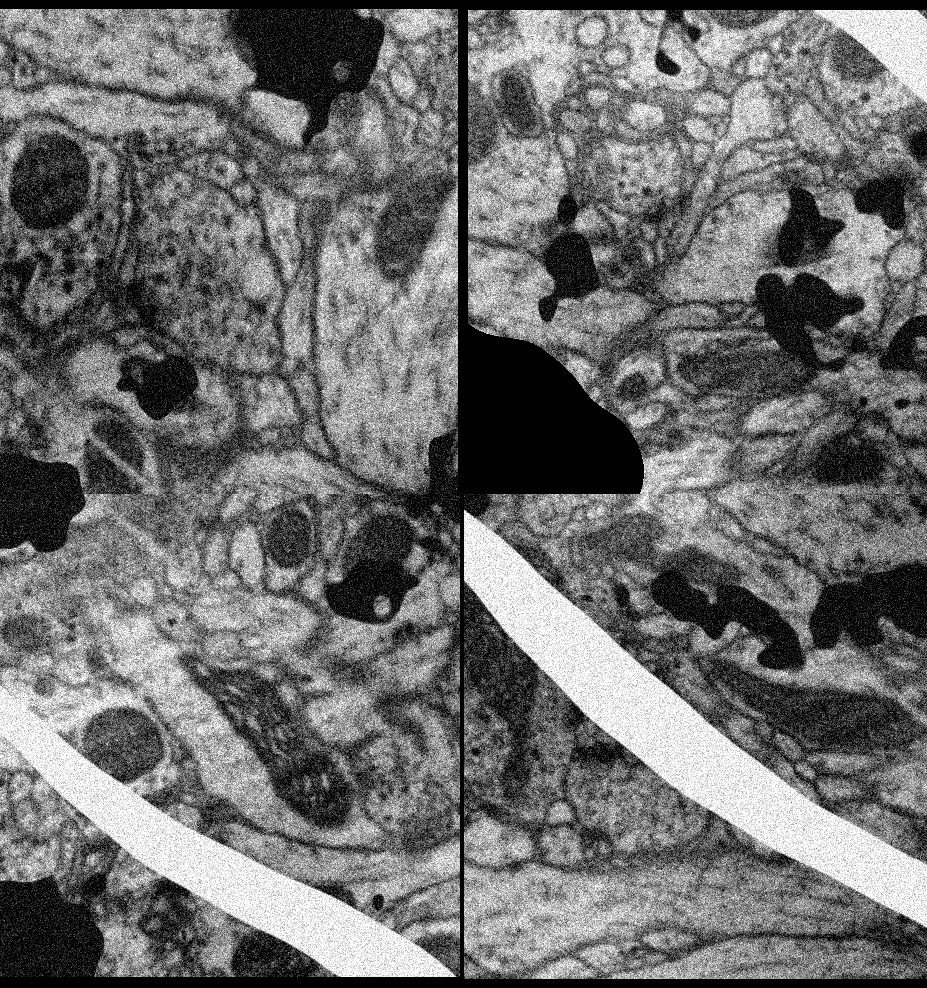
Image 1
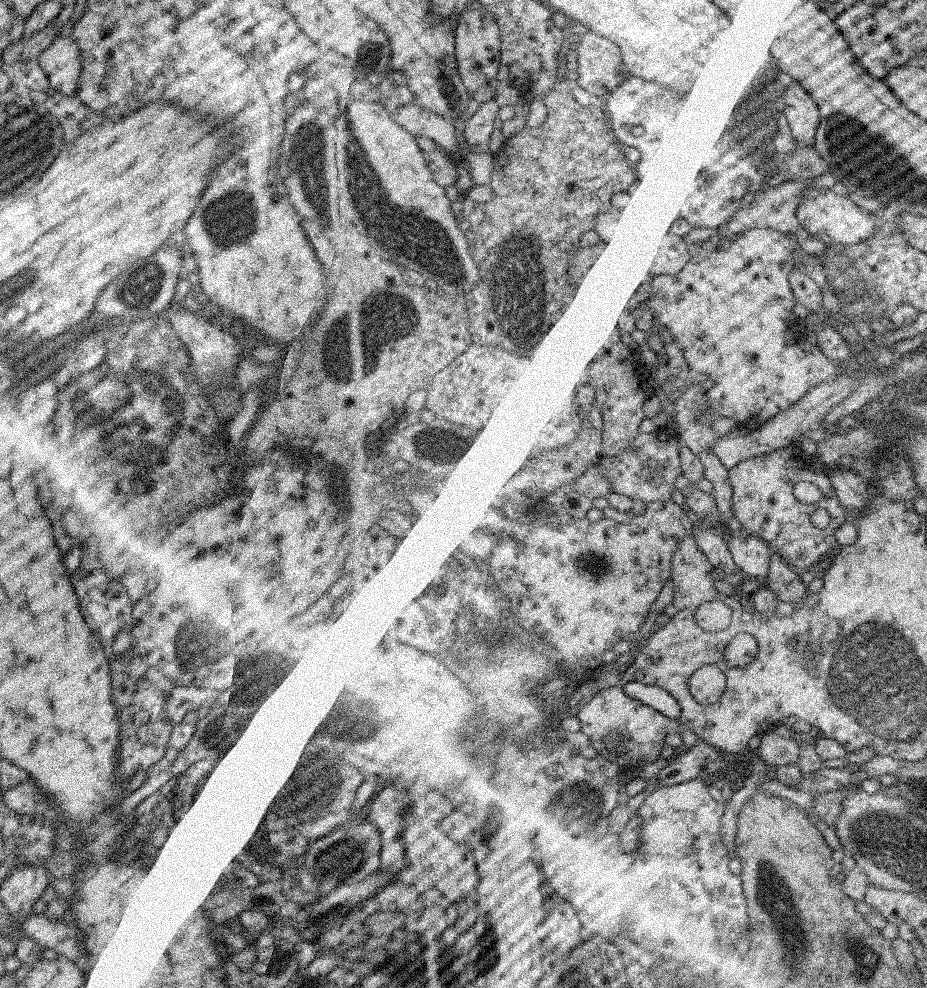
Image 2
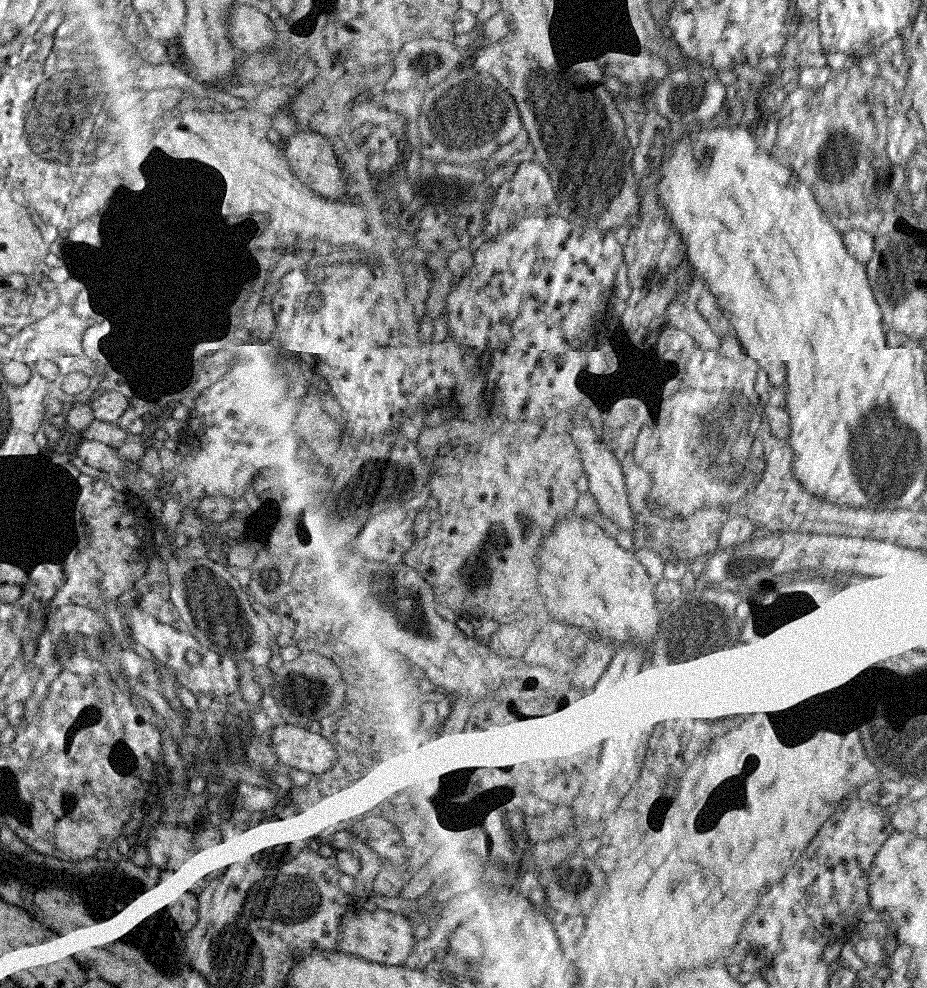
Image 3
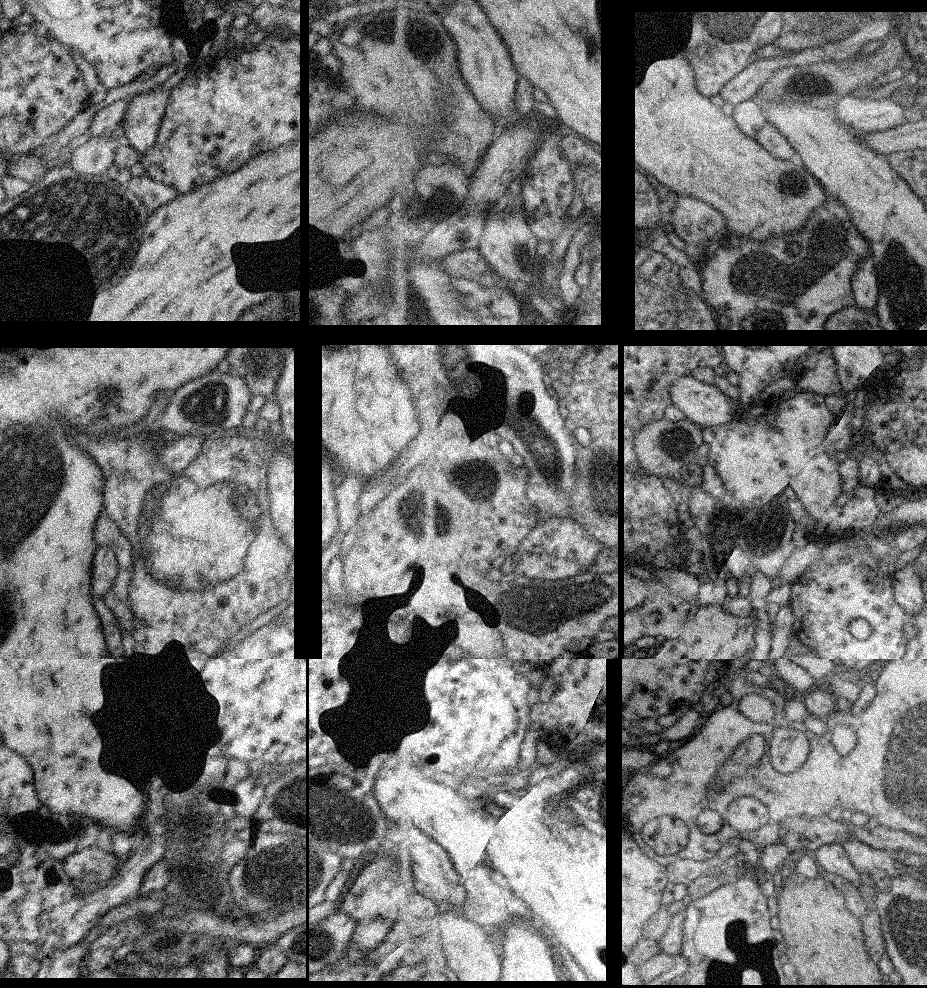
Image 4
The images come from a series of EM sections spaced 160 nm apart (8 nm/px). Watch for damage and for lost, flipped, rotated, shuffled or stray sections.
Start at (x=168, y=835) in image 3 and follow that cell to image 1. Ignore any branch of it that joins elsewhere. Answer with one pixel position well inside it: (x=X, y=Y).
(x=795, y=414)

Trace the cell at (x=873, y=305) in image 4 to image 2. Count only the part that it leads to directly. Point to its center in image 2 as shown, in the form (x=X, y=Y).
(x=803, y=114)

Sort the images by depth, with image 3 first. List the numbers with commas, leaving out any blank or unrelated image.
3, 4, 2, 1

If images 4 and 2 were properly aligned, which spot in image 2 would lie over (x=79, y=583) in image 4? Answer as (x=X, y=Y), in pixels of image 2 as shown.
(x=27, y=483)

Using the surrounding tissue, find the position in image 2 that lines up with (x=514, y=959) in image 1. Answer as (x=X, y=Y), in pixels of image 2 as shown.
(x=716, y=25)

